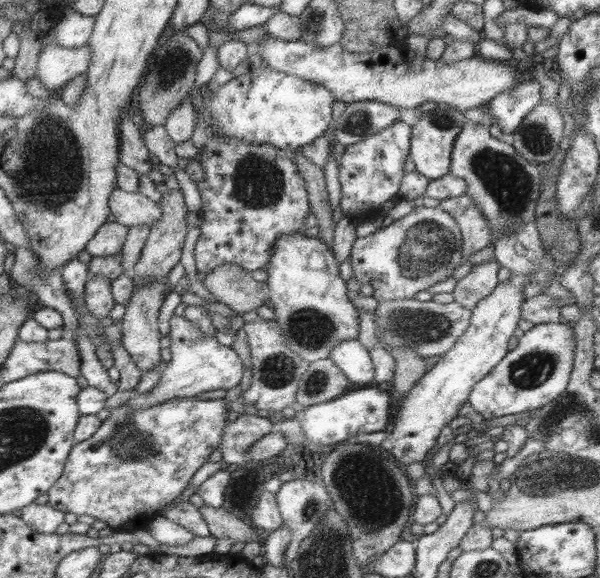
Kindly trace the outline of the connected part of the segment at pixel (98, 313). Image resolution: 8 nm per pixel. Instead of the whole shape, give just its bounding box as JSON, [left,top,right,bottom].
[84,275,114,317]

